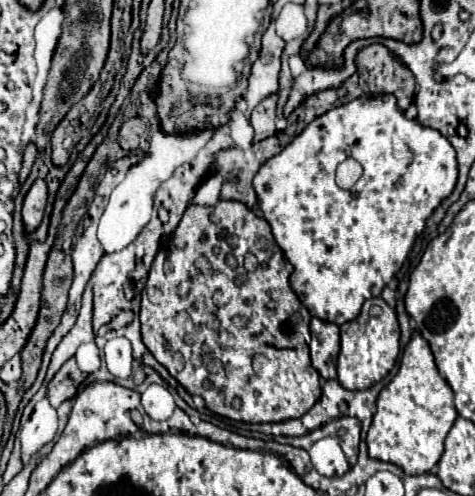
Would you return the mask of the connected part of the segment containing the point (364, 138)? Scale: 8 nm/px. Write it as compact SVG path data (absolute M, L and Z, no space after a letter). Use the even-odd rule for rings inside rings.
M381 94L381 96L355 98L347 104L341 104L337 108L321 114L319 118L315 118L311 124L305 126L305 130L291 144L287 144L277 156L269 158L259 168L259 172L253 178L253 188L257 192L257 200L259 200L259 208L263 212L263 218L273 228L273 236L277 240L277 246L285 252L287 260L293 264L293 274L289 276L289 284L291 284L293 292L299 296L301 304L309 310L311 316L341 326L341 324L355 320L359 316L359 310L361 310L365 300L369 300L373 296L381 296L381 290L387 286L387 282L393 278L393 274L401 268L407 254L411 252L415 238L423 232L425 220L433 214L433 210L441 204L441 200L453 192L455 182L457 182L457 158L455 158L455 148L451 146L451 142L439 130L427 128L427 126L419 124L417 120L407 120L405 114L397 108L397 100L393 94ZM347 156L355 158L363 166L363 176L357 180L357 184L351 190L343 190L335 184L335 168Z

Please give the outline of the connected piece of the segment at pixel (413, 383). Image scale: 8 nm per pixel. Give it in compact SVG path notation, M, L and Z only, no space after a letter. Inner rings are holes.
M413 332L401 354L395 378L377 396L377 410L367 434L369 456L397 464L405 474L431 472L443 454L443 440L455 418L453 390L437 372L429 342L421 332Z

